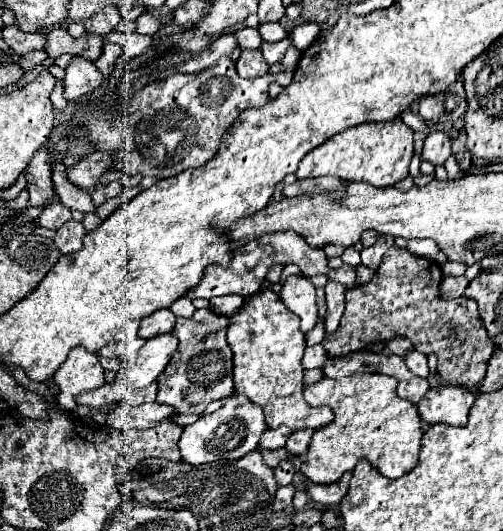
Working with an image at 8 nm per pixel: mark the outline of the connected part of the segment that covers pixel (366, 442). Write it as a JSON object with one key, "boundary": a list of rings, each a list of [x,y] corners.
{"boundary":[[[355,373],[341,379],[321,379],[319,383],[305,389],[305,399],[311,405],[327,405],[335,419],[313,433],[313,439],[309,443],[307,459],[301,465],[301,473],[309,477],[313,483],[335,483],[341,479],[345,471],[353,471],[359,459],[367,459],[373,463],[381,475],[389,479],[397,479],[405,473],[409,473],[417,461],[421,451],[421,417],[417,413],[417,407],[397,395],[397,381],[393,377],[381,375],[381,373]]]}

